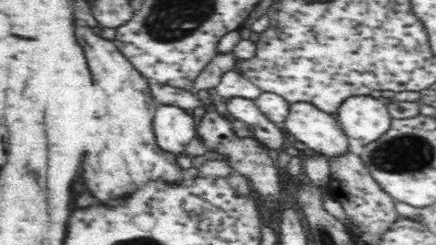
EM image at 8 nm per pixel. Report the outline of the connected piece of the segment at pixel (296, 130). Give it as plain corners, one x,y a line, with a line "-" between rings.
308,102
291,104
281,128
329,162
352,153
350,137
342,132
335,115
320,111

